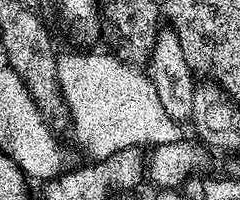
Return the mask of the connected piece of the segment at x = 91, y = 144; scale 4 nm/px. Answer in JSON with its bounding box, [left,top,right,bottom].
[57,55,182,161]

